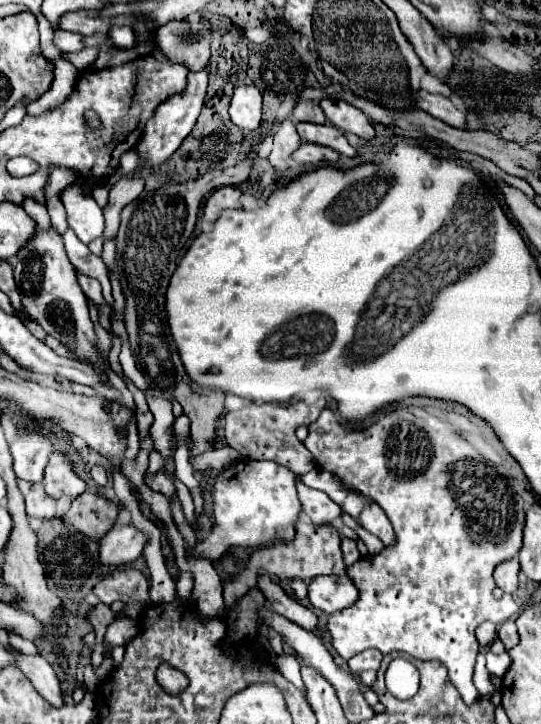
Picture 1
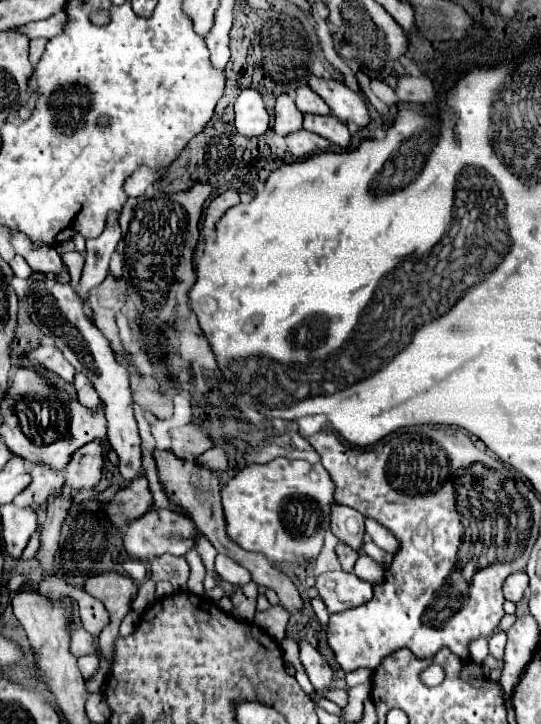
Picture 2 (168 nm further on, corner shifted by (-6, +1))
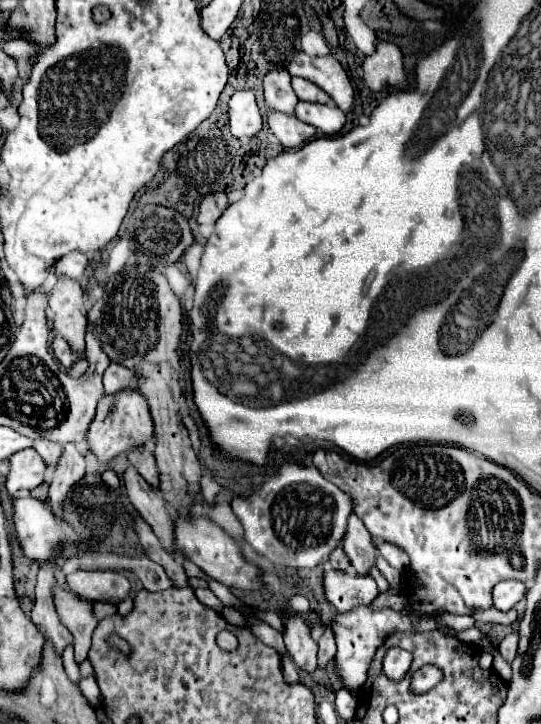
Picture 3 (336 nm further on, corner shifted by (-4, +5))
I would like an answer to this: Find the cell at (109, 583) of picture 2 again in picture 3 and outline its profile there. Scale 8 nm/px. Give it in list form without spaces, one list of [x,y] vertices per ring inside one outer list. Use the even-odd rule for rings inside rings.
[[[75,571],[67,575],[67,585],[73,593],[89,601],[121,603],[129,591],[129,579],[121,571]]]

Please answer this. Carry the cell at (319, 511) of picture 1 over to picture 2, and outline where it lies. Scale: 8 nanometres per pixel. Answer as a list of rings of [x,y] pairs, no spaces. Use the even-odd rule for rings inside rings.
[[[335,505],[331,513],[331,531],[333,535],[355,549],[357,553],[363,553],[363,537],[365,537],[365,519],[357,511],[351,511],[351,507]]]

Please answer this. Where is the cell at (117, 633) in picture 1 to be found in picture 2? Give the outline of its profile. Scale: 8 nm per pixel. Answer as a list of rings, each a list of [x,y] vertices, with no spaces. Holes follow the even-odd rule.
[[[77,629],[73,635],[71,635],[70,650],[75,657],[81,657],[84,655],[92,655],[95,653],[94,637],[91,637],[85,629]]]

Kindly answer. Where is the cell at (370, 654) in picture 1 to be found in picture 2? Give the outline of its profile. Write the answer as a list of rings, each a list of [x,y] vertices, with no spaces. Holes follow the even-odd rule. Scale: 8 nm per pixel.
[[[351,671],[351,673],[347,673],[347,677],[345,677],[347,687],[351,689],[357,683],[369,683],[371,681],[371,675],[373,675],[373,671]]]

